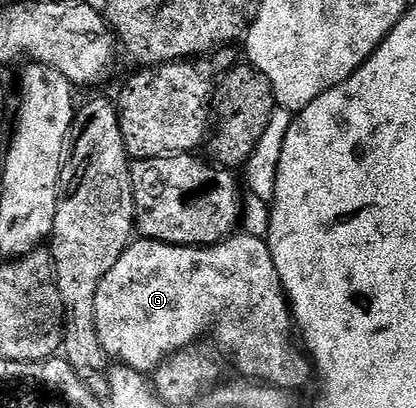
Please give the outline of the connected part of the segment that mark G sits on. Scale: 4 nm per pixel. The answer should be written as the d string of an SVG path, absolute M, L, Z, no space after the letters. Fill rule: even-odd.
M234 234L206 248L137 238L123 250L119 262L111 266L107 278L96 289L95 326L99 342L106 357L113 359L114 356L126 368L142 374L152 373L177 352L194 347L200 336L213 332L218 346L233 356L242 377L286 390L303 388L314 379L310 357L295 339L295 325L279 270L275 270L268 243L260 236Z

